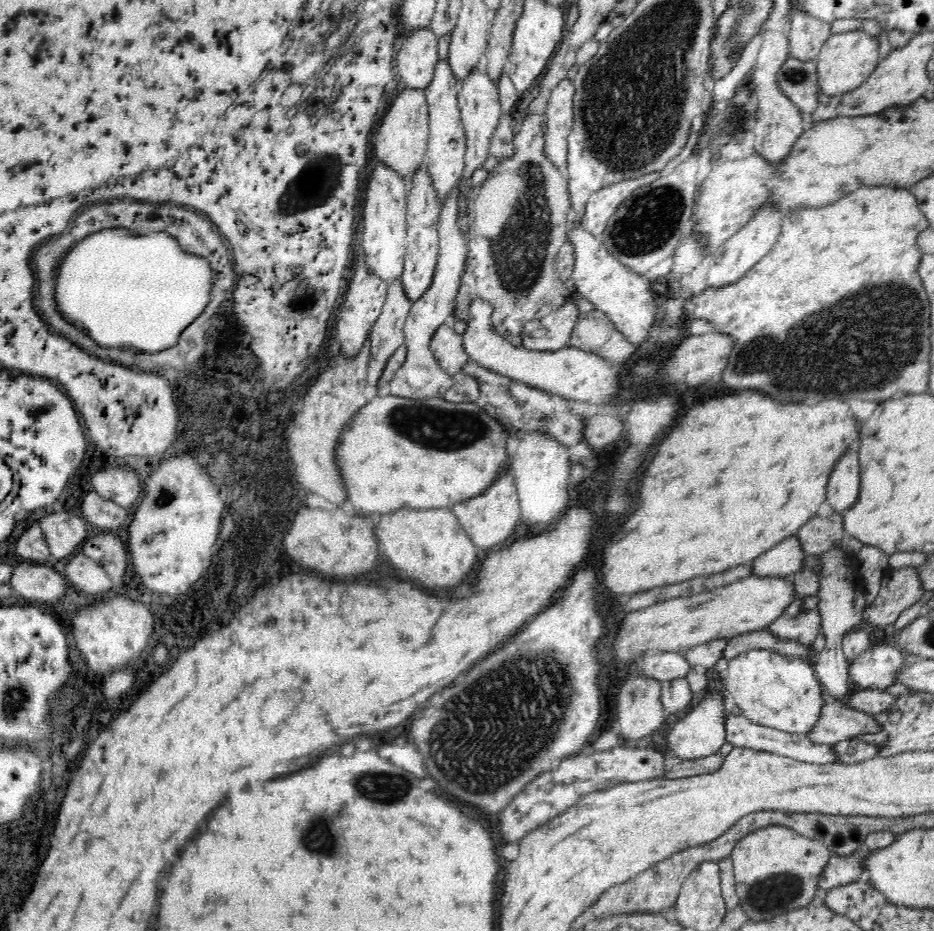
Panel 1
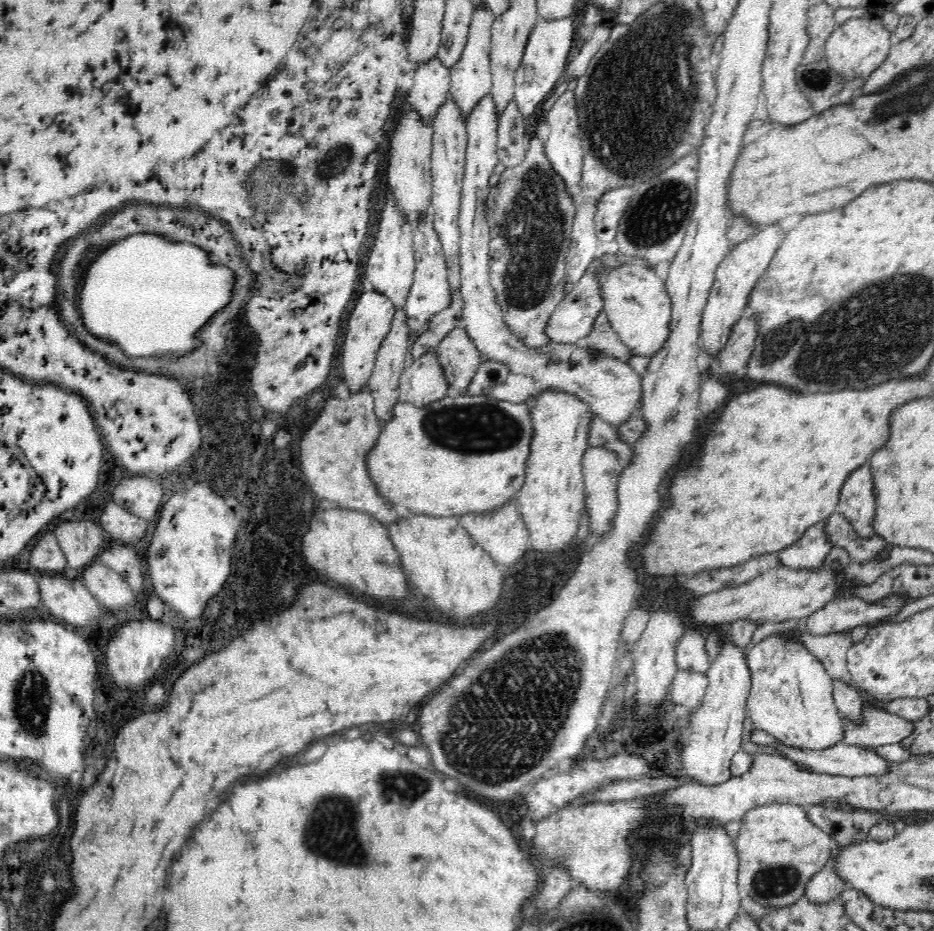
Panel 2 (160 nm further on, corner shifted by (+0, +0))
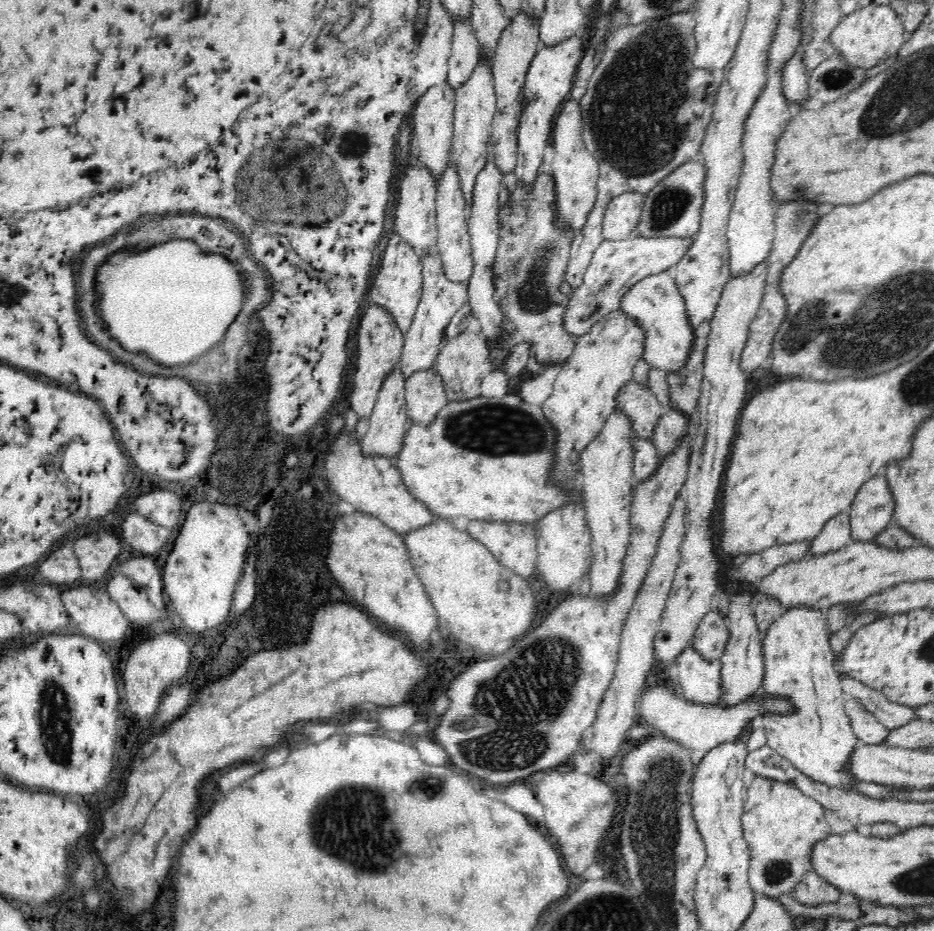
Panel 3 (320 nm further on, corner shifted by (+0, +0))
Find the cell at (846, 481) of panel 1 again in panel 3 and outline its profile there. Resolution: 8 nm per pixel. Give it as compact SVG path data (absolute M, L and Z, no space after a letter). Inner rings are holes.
M874 476L864 482L850 507L850 540L867 541L884 532L896 508L886 476Z

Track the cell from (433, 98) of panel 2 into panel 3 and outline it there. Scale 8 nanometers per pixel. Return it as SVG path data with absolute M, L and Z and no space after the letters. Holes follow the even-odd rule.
M445 81L428 88L413 104L411 115L415 135L411 138L411 151L432 173L435 184L438 184L442 172L449 168L451 162L455 96L455 90Z

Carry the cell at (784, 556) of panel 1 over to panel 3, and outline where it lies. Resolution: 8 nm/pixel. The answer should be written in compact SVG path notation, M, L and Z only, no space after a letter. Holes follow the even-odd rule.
M848 506L846 511L830 518L820 530L820 534L810 540L807 554L814 556L826 554L850 543L852 541L850 540L850 511L851 507Z

